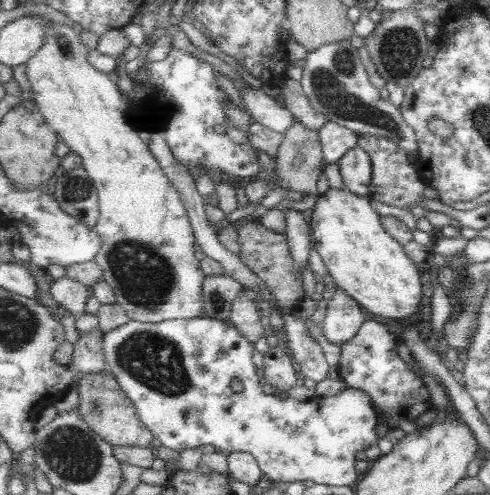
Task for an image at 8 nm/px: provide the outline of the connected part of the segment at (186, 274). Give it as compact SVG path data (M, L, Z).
M50 22L47 24L47 37L44 46L38 50L24 66L24 74L27 80L31 83L33 99L39 105L39 110L45 114L46 120L57 130L57 135L62 137L62 140L70 146L71 150L79 154L83 158L82 167L87 171L92 178L94 186L99 194L99 205L101 217L98 219L95 229L101 235L102 248L97 254L96 261L103 269L104 279L108 281L114 290L117 304L124 307L131 320L139 322L158 323L170 320L192 319L203 317L205 313L205 298L203 295L203 286L207 277L202 270L201 260L196 258L195 247L198 245L197 237L193 234L193 223L189 217L189 210L185 207L185 203L181 199L181 194L177 191L177 187L173 185L170 178L166 176L160 162L153 151L149 148L149 144L144 142L138 132L140 130L141 121L136 120L128 111L128 104L123 97L122 92L118 90L116 83L110 80L110 76L101 70L98 70L93 63L89 61L90 49L88 49L80 41L80 33L70 28L66 24L58 22Z

